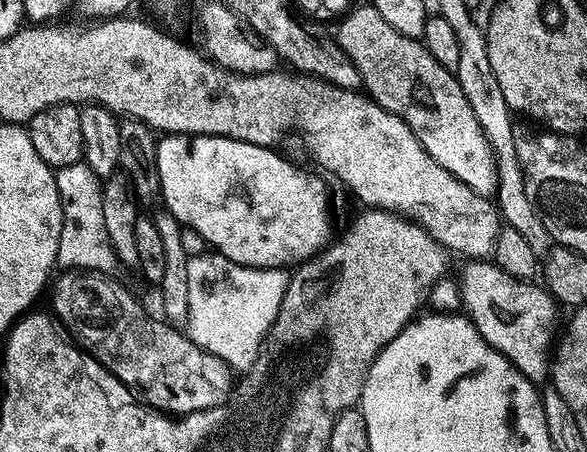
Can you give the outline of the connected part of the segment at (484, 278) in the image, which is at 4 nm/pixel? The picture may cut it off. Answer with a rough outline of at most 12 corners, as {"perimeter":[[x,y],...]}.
{"perimeter":[[473,259],[463,309],[529,381],[551,373],[558,302]]}

